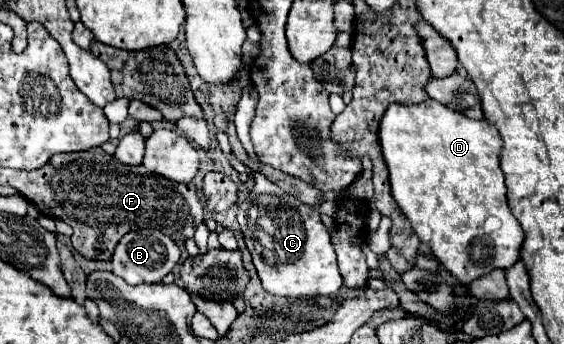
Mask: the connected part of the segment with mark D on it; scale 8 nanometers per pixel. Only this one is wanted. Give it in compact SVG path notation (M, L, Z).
M433 99L419 105L393 103L381 119L379 143L389 167L393 199L411 221L421 243L431 247L433 255L451 275L471 283L493 269L509 269L511 263L519 261L523 229L507 207L507 189L499 167L503 139L489 121L471 121Z

